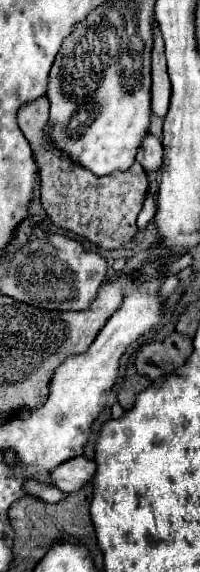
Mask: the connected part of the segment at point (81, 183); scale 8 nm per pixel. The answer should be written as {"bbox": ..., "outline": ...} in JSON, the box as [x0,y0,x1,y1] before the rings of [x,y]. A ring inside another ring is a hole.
{"bbox":[18,97,148,249],"outline":[[[38,97],[18,109],[18,125],[24,137],[28,137],[34,157],[40,165],[44,211],[48,213],[54,225],[78,233],[88,241],[100,245],[102,249],[122,247],[136,235],[136,217],[142,209],[148,191],[148,179],[144,167],[140,163],[134,163],[128,171],[96,177],[94,173],[88,173],[88,169],[72,165],[68,157],[60,157],[60,153],[56,153],[56,149],[52,149],[50,145],[42,145],[46,143],[44,137],[46,123],[48,123],[46,97]]]}

